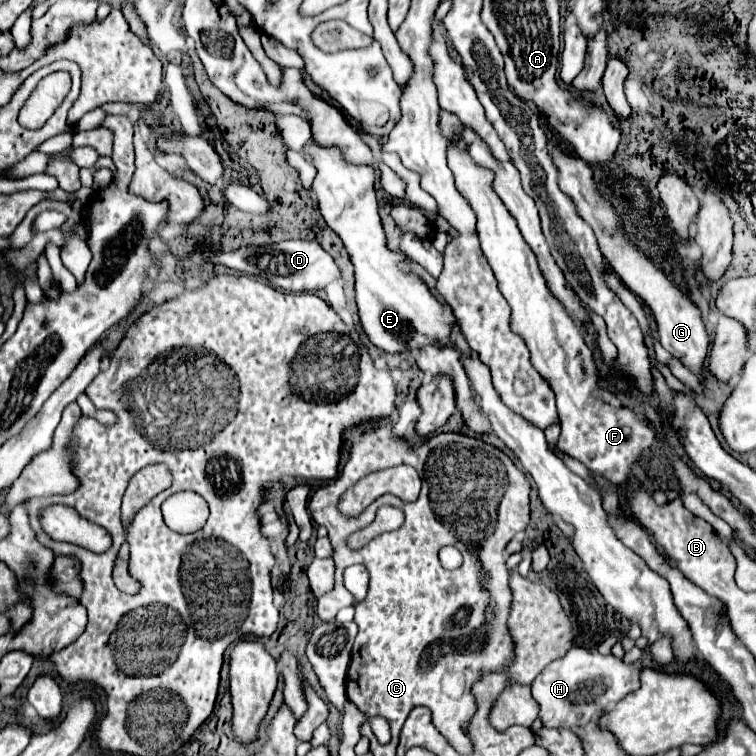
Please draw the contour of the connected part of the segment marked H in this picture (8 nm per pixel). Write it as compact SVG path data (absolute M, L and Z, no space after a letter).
M572 648L566 656L550 662L532 682L532 696L540 704L540 720L548 728L574 728L590 722L600 710L610 710L626 694L640 686L642 658L626 664L614 654L600 654L596 650Z

